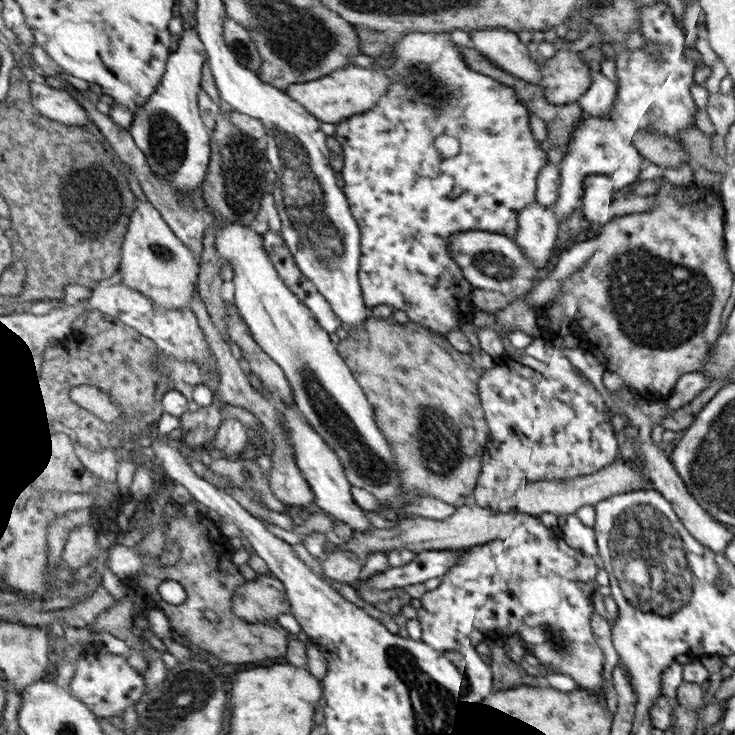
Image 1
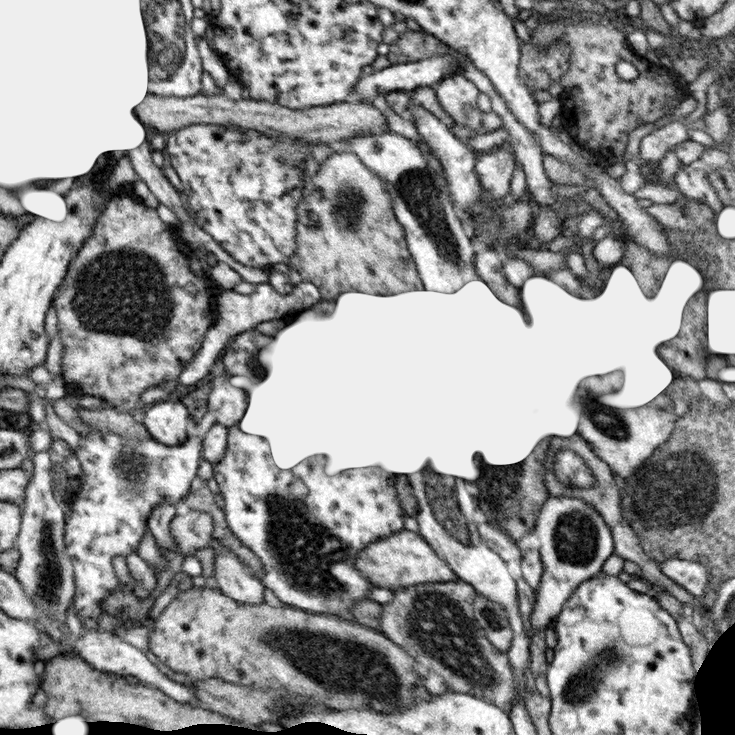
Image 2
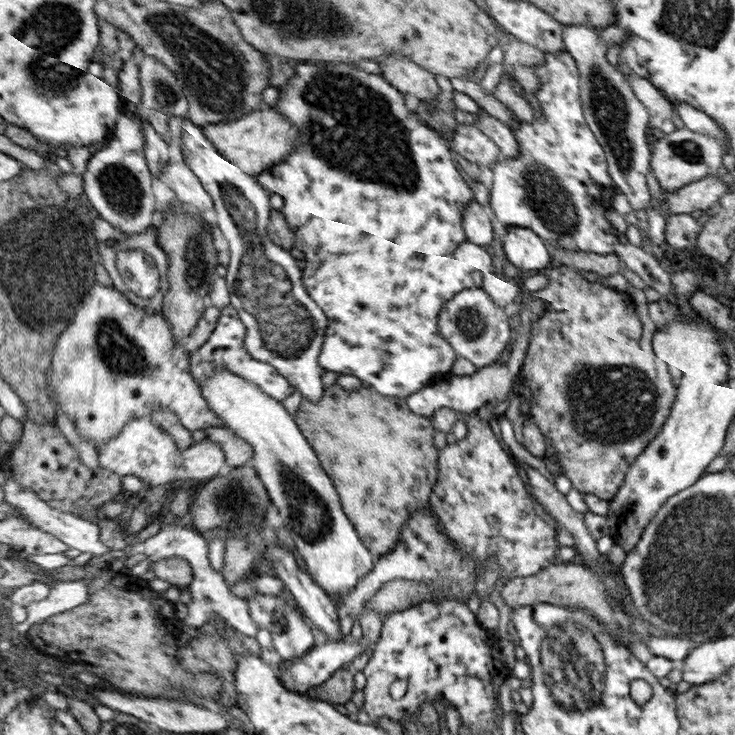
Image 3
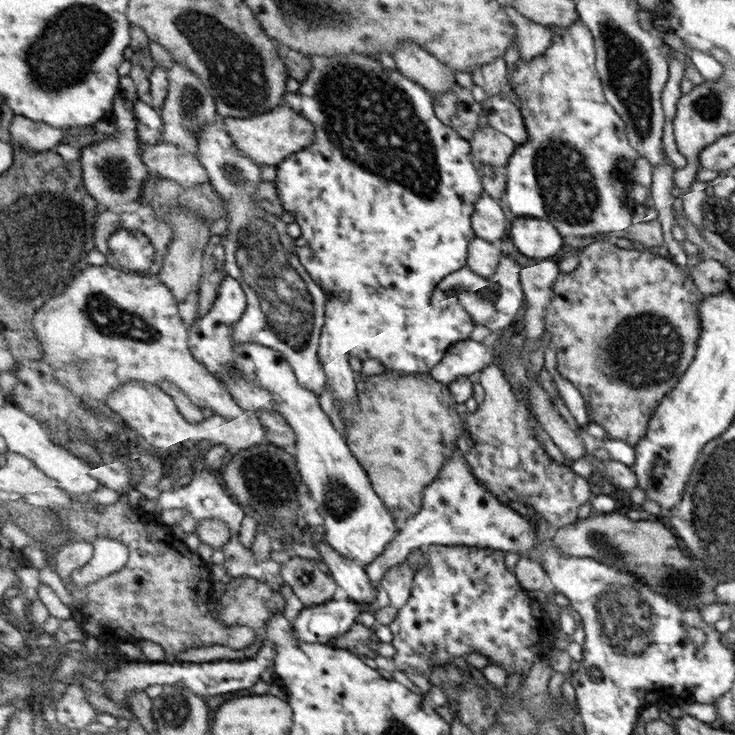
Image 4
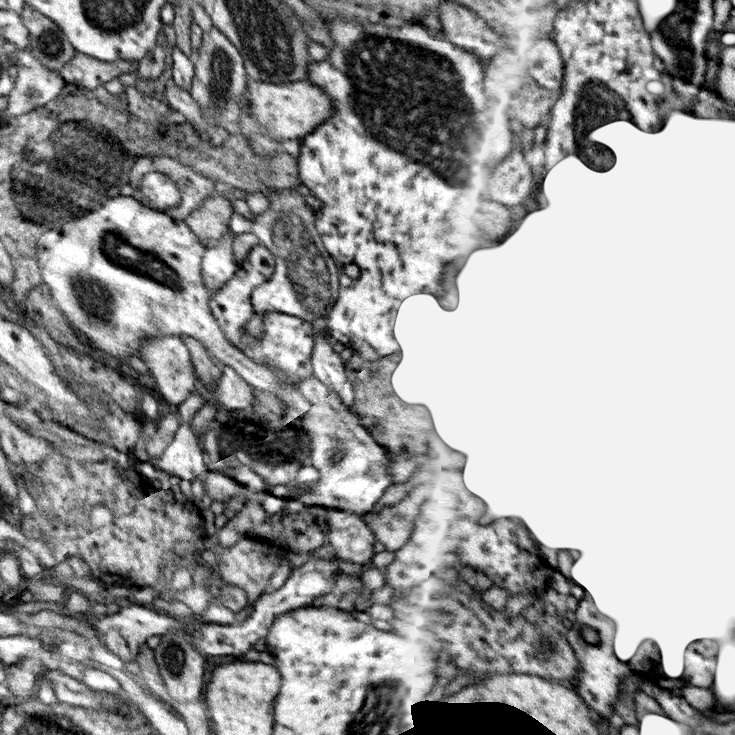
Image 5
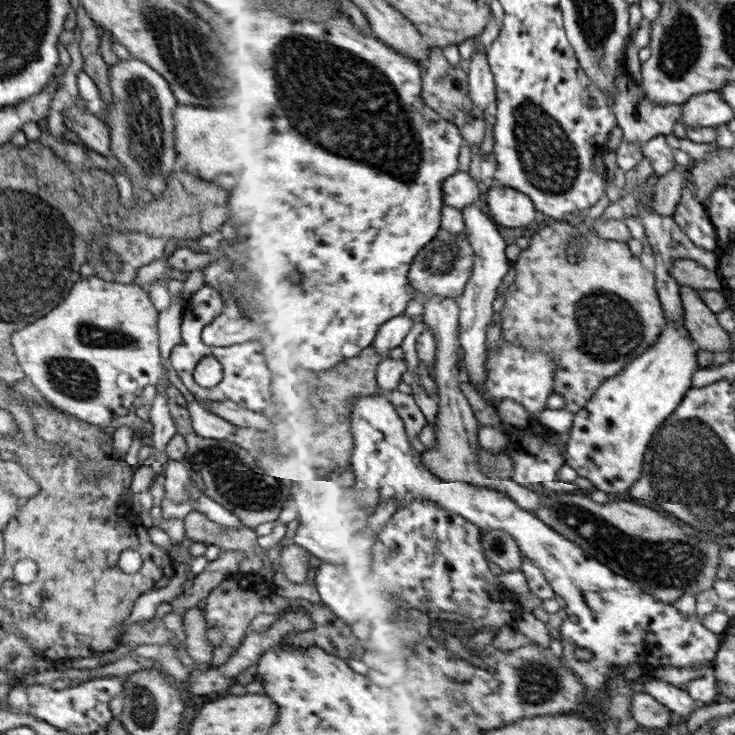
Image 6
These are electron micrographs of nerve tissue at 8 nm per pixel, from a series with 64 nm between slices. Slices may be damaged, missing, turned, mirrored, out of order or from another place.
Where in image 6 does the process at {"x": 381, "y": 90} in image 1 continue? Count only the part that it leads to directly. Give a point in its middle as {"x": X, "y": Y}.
{"x": 207, "y": 142}

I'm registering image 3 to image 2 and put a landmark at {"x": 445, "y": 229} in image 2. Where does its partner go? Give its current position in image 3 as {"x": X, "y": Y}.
{"x": 279, "y": 474}

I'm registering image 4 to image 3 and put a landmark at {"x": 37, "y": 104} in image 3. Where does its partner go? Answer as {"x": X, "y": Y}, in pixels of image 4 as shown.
{"x": 40, "y": 92}

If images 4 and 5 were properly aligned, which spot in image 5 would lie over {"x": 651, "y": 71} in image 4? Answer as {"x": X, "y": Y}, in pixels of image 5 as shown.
{"x": 695, "y": 20}

